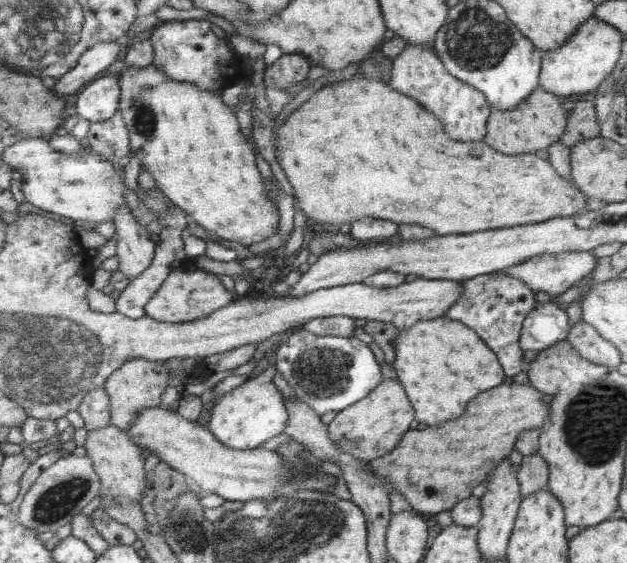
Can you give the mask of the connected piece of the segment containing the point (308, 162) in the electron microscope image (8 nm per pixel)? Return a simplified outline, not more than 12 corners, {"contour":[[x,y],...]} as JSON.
{"contour":[[378,76],[275,131],[297,206],[437,235],[581,212],[533,153],[457,142]]}

